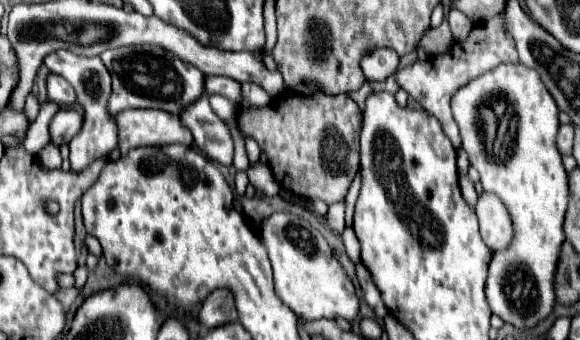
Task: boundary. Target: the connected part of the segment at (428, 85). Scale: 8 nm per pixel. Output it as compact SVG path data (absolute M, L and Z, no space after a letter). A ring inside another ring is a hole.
M495 16L491 20L487 20L485 24L481 26L475 26L471 30L471 34L463 40L463 42L455 42L451 46L451 50L447 50L445 54L441 56L433 56L429 58L427 62L415 62L413 66L407 66L405 70L397 70L395 72L395 82L399 84L399 88L403 88L411 98L415 98L431 116L435 116L441 126L443 126L443 132L445 136L451 140L451 144L455 148L461 146L461 138L459 138L459 130L457 130L457 124L453 120L453 114L451 114L451 108L449 108L449 102L451 102L451 96L463 86L467 84L469 80L485 74L487 70L495 68L497 64L503 64L503 62L511 62L511 64L517 64L517 52L515 52L515 46L513 46L513 40L503 32L501 28L501 18Z

